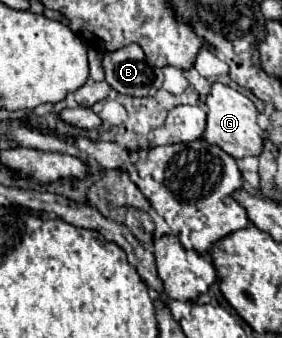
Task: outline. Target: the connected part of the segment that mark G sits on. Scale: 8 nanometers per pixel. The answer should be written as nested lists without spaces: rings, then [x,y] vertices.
[[[213,83],[207,95],[205,107],[207,107],[207,127],[205,127],[203,139],[207,143],[221,147],[225,153],[233,155],[235,159],[241,159],[247,155],[253,155],[253,157],[261,155],[263,129],[257,125],[257,109],[249,97],[245,97],[237,89],[231,89],[229,85]]]

